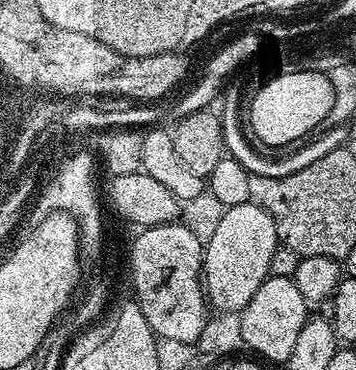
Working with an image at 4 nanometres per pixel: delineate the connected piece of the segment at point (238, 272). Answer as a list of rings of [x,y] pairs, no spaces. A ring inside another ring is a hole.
[[[254,201],[226,208],[203,249],[201,286],[208,304],[219,313],[242,311],[249,297],[253,297],[267,276],[272,274],[271,262],[278,246],[275,222],[265,208]]]

